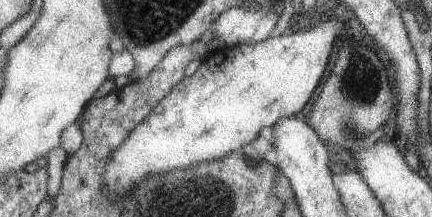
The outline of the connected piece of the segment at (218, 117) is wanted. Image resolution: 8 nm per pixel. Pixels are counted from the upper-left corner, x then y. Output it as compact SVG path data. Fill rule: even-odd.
M333 18L307 32L271 36L269 40L259 44L243 44L211 52L209 58L203 60L201 70L177 84L177 88L155 108L155 112L133 130L125 146L113 154L107 172L111 196L117 198L119 190L131 190L135 182L143 180L153 172L165 172L175 168L185 170L199 162L219 162L233 152L241 152L243 146L255 142L259 138L261 128L273 128L281 118L293 118L309 104L311 96L321 84L323 74L329 66L329 54L333 54L333 42L341 34L343 22Z

